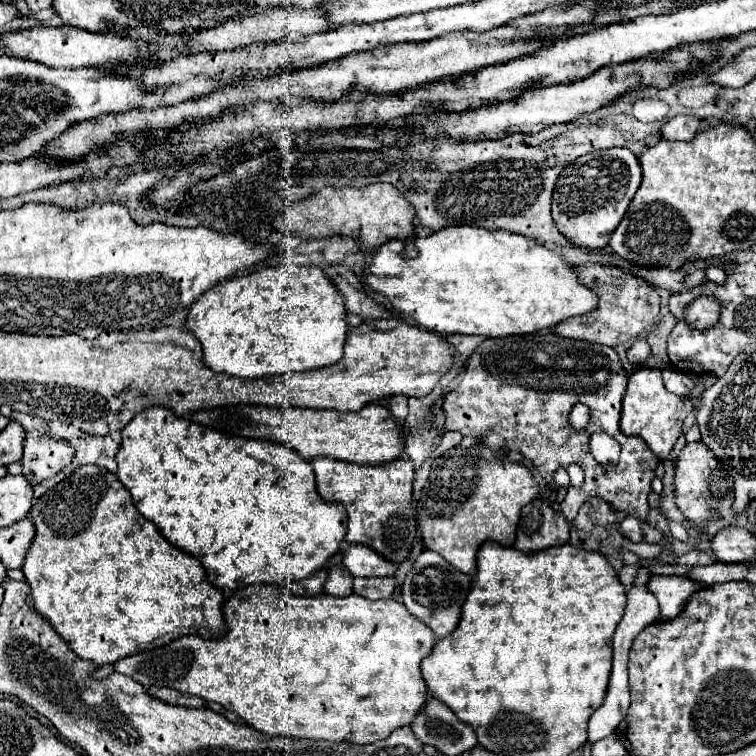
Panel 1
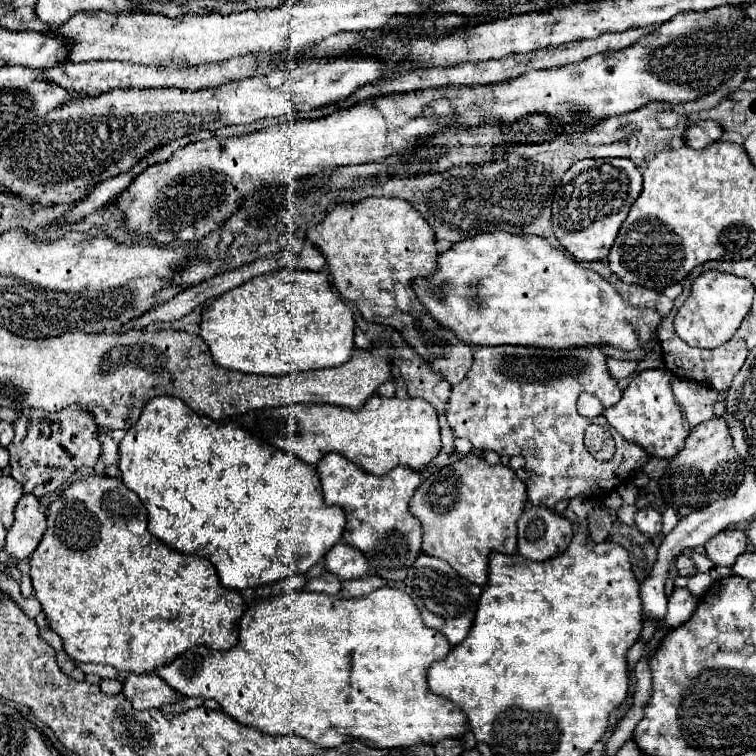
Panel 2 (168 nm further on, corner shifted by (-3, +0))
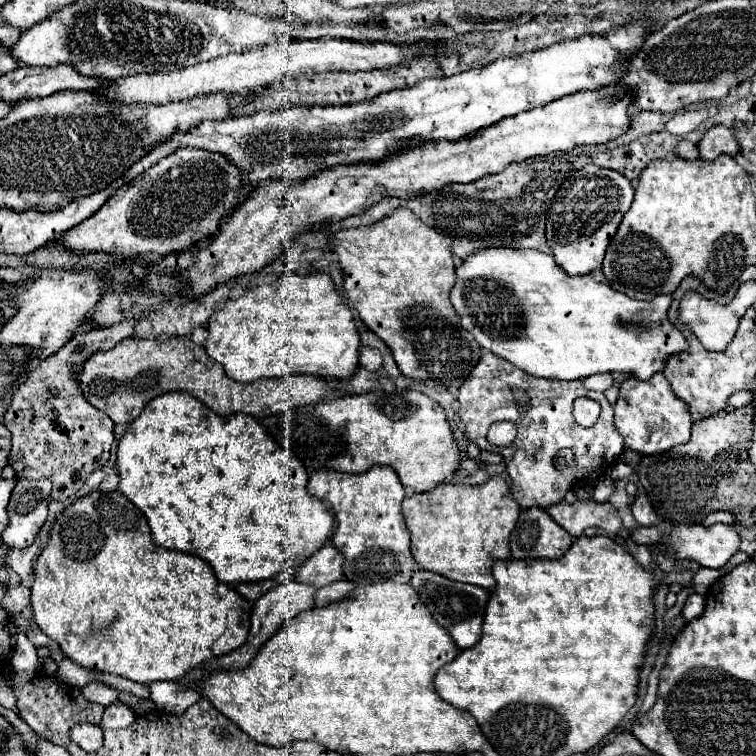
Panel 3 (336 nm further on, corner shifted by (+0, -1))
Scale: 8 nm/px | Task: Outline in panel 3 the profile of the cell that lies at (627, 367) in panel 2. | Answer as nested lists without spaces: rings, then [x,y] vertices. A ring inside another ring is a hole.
[[[591,375],[587,377],[585,381],[585,387],[591,389],[591,391],[607,391],[611,385],[613,385],[613,377],[611,375]]]

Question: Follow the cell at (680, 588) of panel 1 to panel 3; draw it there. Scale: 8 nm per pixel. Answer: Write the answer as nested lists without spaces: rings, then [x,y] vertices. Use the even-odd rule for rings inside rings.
[[[699,593],[689,595],[689,599],[683,605],[683,617],[685,617],[685,621],[691,621],[691,619],[699,617],[703,613],[703,609],[705,609],[705,597],[699,595]]]

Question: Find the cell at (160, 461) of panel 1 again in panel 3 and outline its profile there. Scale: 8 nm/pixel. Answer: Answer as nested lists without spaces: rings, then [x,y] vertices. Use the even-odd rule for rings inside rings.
[[[183,391],[163,393],[143,407],[117,445],[117,471],[119,491],[143,511],[153,541],[165,549],[199,555],[227,585],[263,581],[287,567],[299,567],[333,535],[335,515],[325,501],[307,493],[303,463],[277,445],[259,419],[247,413],[219,417]]]

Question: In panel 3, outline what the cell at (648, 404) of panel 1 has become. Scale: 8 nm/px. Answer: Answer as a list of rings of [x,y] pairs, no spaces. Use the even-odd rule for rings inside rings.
[[[653,375],[651,381],[639,381],[635,377],[621,383],[619,399],[615,403],[615,429],[623,435],[625,447],[637,451],[639,455],[653,455],[659,451],[667,451],[669,447],[681,445],[689,441],[691,435],[691,415],[667,383],[665,375]]]

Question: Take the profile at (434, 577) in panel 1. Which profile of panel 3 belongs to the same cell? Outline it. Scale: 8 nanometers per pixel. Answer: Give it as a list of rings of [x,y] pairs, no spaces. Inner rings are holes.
[[[415,571],[411,585],[419,591],[419,597],[427,605],[427,609],[433,613],[435,621],[449,631],[449,635],[455,639],[455,643],[461,649],[469,649],[475,645],[481,637],[481,625],[489,601],[489,591],[483,587],[467,585],[467,583],[455,583],[449,579],[443,579],[441,575],[431,575],[429,571]]]

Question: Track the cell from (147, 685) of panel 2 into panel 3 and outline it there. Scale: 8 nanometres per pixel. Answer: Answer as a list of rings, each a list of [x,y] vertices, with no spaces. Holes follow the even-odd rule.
[[[115,703],[107,707],[103,713],[103,727],[107,729],[123,729],[131,725],[133,721],[135,721],[135,713],[123,703]]]

